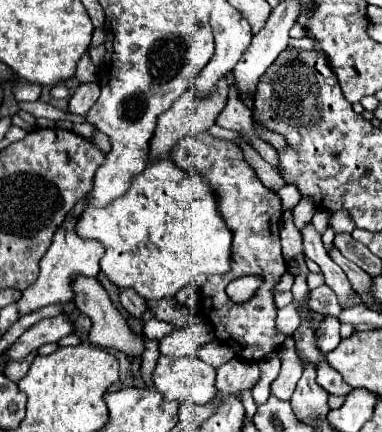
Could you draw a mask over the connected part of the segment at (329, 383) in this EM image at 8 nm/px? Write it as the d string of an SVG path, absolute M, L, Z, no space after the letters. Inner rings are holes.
M322 358L318 364L318 384L330 392L330 394L338 394L338 396L346 396L352 388L344 382L344 378L340 378L340 374L330 368L330 364Z

